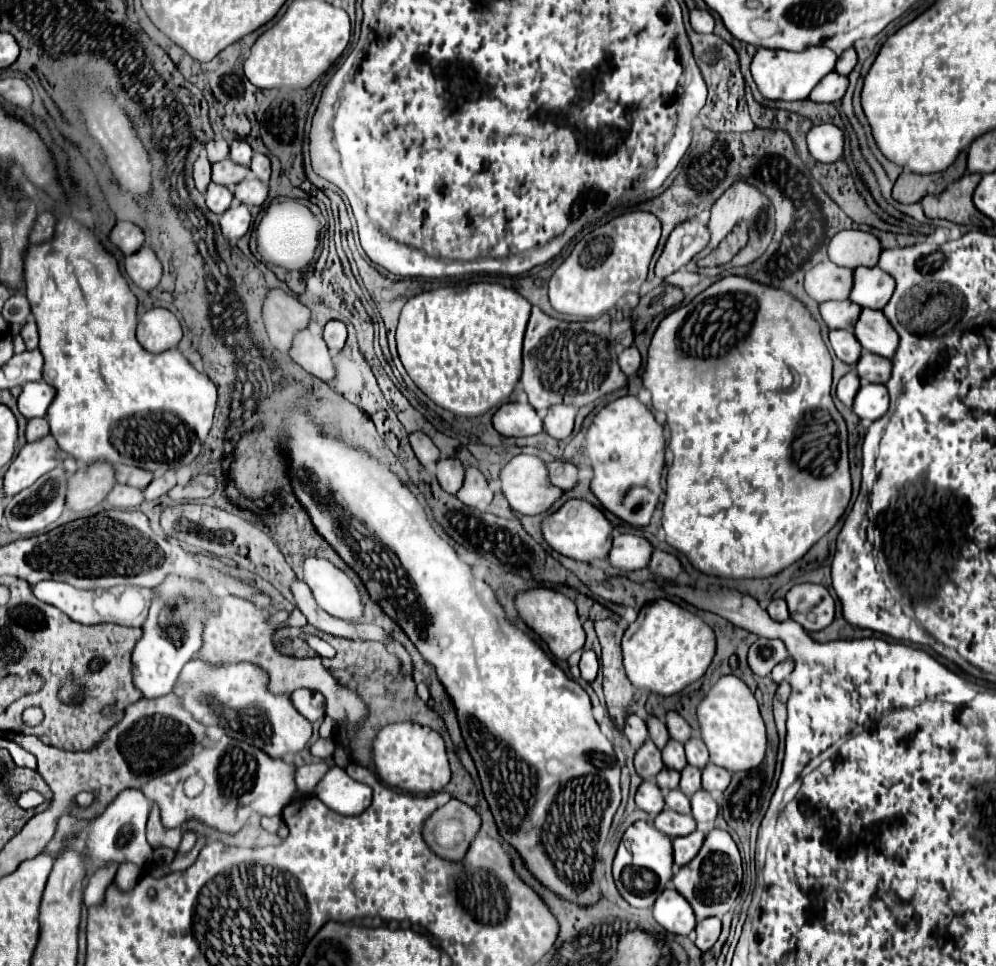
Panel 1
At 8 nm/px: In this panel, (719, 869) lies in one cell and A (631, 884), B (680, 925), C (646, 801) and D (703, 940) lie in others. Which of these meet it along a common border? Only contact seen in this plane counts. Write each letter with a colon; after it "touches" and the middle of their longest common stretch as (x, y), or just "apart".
A: touches (671, 876)
B: touches (686, 900)
C: apart
D: touches (707, 918)

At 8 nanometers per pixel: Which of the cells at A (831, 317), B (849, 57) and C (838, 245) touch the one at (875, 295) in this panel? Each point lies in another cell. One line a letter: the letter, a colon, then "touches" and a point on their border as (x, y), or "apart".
A: touches (855, 303)
B: apart
C: touches (864, 266)

